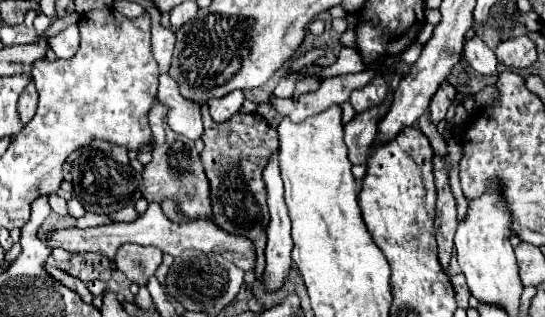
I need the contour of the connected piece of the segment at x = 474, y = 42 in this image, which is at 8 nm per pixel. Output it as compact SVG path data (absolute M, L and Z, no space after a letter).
M472 36L464 42L464 50L462 50L462 56L464 60L480 74L496 74L496 54L478 38L478 36Z

